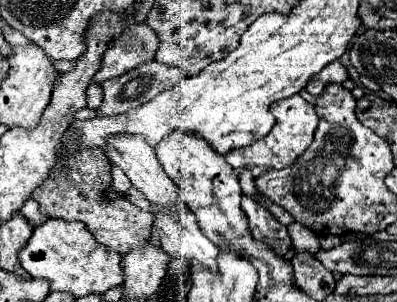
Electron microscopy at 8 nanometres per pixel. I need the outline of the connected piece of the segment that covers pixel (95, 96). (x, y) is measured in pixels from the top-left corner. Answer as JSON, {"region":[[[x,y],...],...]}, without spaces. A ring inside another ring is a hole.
{"region":[[[91,83],[87,88],[86,95],[87,106],[91,109],[97,109],[101,105],[103,93],[99,84]]]}

